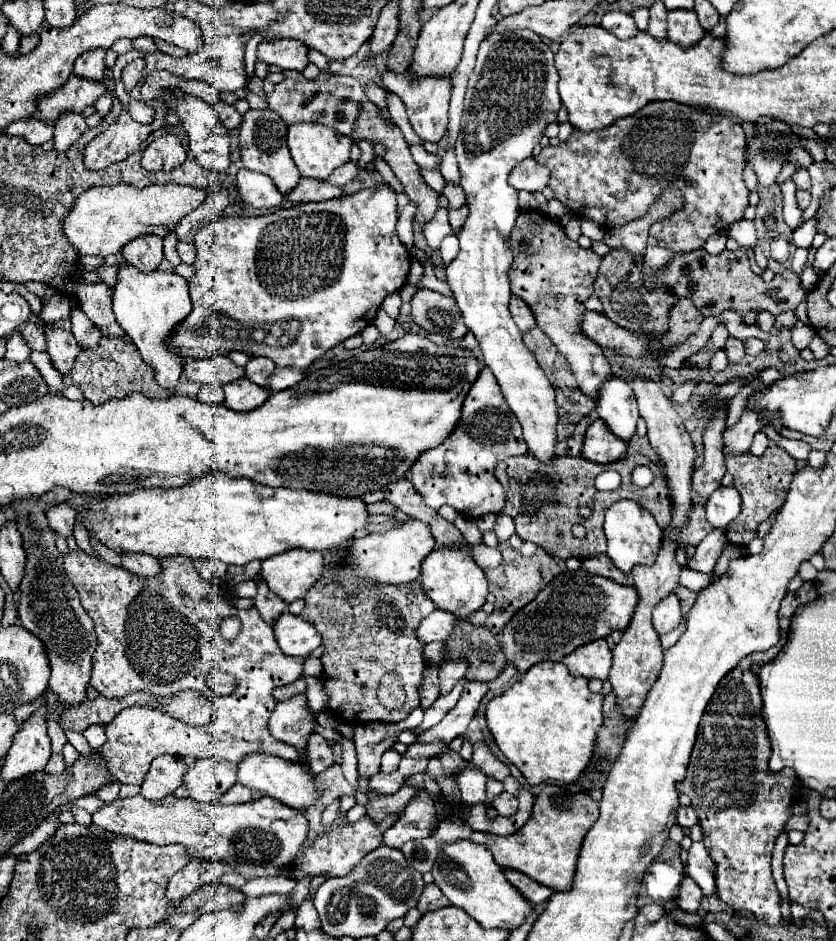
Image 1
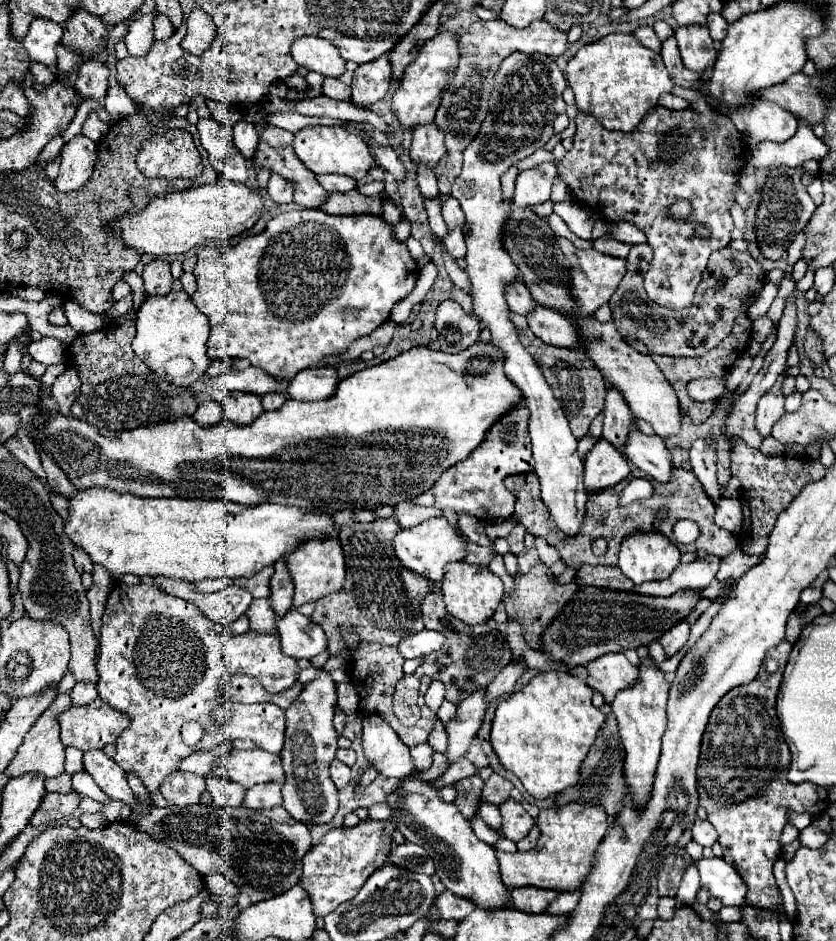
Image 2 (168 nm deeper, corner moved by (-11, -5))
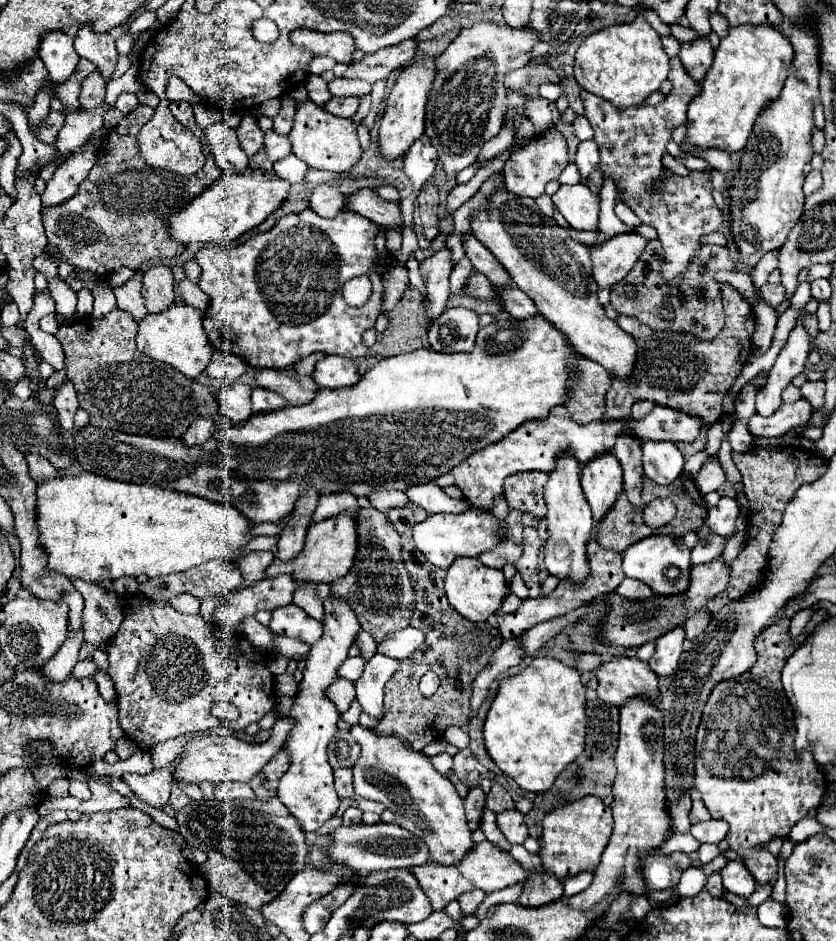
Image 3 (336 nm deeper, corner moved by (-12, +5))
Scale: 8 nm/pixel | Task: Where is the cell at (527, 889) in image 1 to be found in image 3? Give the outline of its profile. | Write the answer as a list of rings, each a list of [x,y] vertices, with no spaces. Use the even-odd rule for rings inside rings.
[[[530,874],[526,878],[526,886],[524,892],[518,900],[518,904],[528,906],[528,908],[538,908],[544,904],[550,904],[558,898],[562,898],[564,888],[562,882],[552,876],[552,874]]]

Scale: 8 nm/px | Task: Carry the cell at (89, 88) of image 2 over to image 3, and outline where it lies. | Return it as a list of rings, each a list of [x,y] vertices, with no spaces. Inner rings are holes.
[[[92,72],[88,78],[84,78],[82,88],[80,88],[80,96],[78,96],[82,108],[94,110],[94,108],[102,106],[104,96],[106,96],[106,80],[102,80],[102,76]]]

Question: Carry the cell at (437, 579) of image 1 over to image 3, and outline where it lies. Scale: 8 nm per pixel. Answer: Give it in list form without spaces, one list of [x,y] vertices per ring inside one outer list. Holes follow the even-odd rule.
[[[456,558],[454,566],[450,566],[446,574],[444,586],[446,586],[446,598],[452,604],[452,608],[472,622],[486,622],[488,616],[500,610],[502,600],[508,594],[504,574],[500,570],[484,566],[478,558]]]

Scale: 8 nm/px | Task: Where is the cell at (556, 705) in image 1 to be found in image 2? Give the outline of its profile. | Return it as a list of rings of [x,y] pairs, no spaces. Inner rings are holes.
[[[551,670],[551,672],[539,672],[535,678],[531,678],[531,682],[523,690],[511,694],[511,698],[507,698],[497,706],[491,728],[493,750],[499,756],[501,764],[523,782],[525,790],[533,798],[549,798],[577,784],[579,768],[591,744],[595,742],[597,732],[605,724],[605,714],[593,706],[591,698],[593,690],[583,680],[579,680],[571,672]]]

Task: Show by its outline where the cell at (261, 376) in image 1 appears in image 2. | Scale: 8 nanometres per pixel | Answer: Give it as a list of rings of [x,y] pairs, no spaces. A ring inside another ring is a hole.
[[[283,390],[263,394],[263,408],[265,408],[265,410],[277,410],[277,408],[283,406],[285,400],[287,400],[287,394],[285,394]]]

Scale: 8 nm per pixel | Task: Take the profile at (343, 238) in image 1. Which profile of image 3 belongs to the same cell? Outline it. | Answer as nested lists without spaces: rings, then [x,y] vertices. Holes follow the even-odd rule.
[[[308,208],[308,210],[300,212],[300,214],[288,214],[288,216],[280,218],[270,232],[254,236],[246,244],[240,244],[240,246],[234,246],[234,248],[228,248],[228,246],[206,246],[206,248],[202,248],[196,254],[196,262],[202,268],[202,276],[200,276],[200,284],[198,286],[210,296],[210,306],[208,306],[208,310],[204,314],[204,330],[208,334],[208,338],[210,338],[210,344],[216,350],[232,352],[232,354],[240,356],[242,360],[246,360],[254,368],[272,368],[272,370],[288,368],[288,366],[296,364],[298,360],[302,360],[302,358],[306,358],[306,356],[310,356],[314,352],[336,354],[336,356],[346,356],[346,358],[362,358],[362,356],[366,356],[368,348],[362,342],[362,332],[368,330],[368,328],[374,328],[376,318],[378,318],[378,306],[382,304],[382,276],[380,276],[380,272],[376,272],[376,266],[374,266],[376,264],[374,238],[376,238],[378,232],[380,232],[378,226],[374,226],[368,218],[362,218],[356,212],[342,210],[336,218],[330,220],[330,218],[318,218],[318,214],[314,214],[314,210]],[[356,276],[368,276],[370,282],[372,282],[372,296],[368,298],[368,302],[364,306],[346,304],[346,300],[342,298],[342,292],[340,292],[344,282],[348,282],[350,278],[356,278]]]

